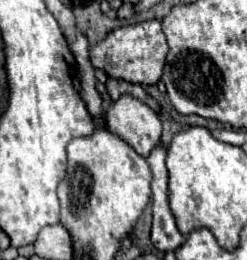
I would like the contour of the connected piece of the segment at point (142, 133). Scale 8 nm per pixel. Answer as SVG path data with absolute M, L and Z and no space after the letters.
M123 95L105 113L107 129L129 143L141 157L147 157L161 143L161 119L143 101Z

